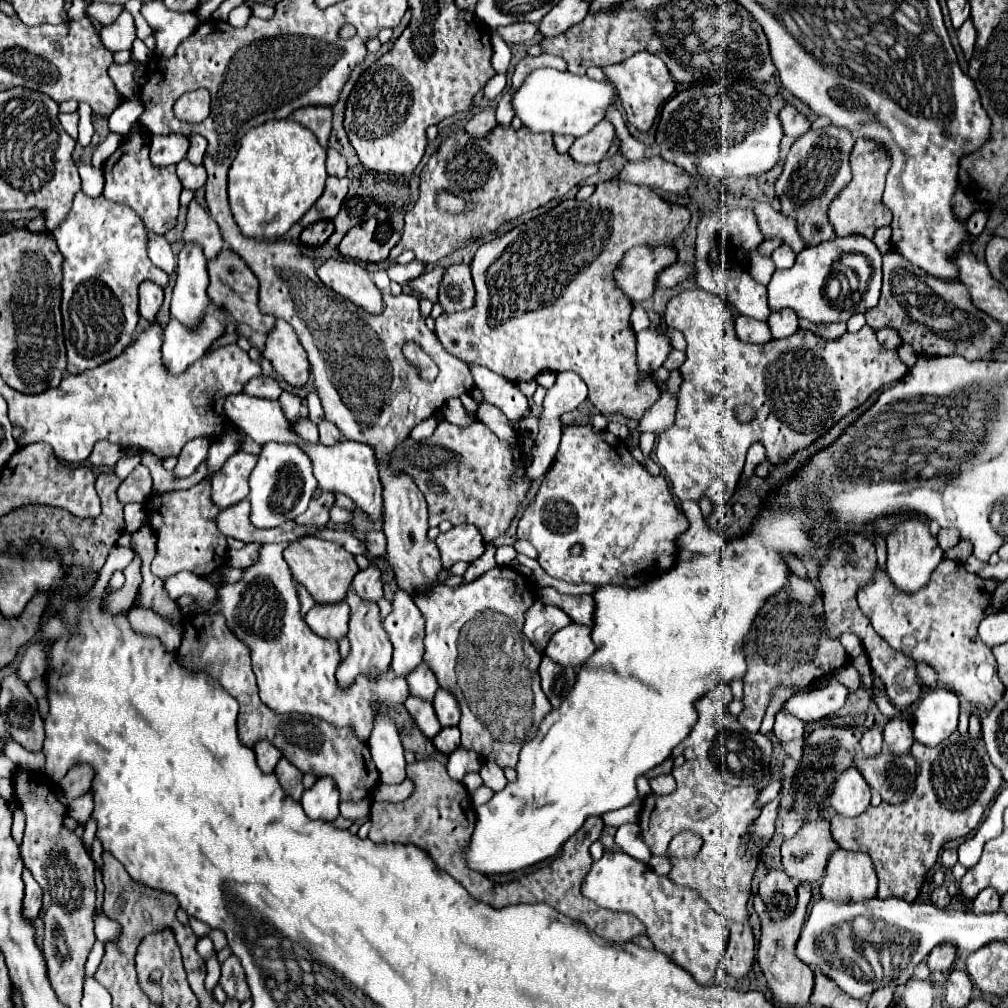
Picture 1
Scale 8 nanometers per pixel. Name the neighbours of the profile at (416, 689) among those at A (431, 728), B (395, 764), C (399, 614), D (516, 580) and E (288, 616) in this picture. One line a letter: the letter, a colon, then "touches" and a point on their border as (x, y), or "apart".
A: touches (420, 698)
B: apart
C: touches (413, 669)
D: touches (433, 672)
E: touches (407, 685)

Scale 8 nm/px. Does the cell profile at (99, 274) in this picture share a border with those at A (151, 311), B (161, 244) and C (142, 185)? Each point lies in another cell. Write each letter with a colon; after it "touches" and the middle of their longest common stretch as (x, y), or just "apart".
A: touches (138, 291)
B: touches (151, 259)
C: touches (128, 207)

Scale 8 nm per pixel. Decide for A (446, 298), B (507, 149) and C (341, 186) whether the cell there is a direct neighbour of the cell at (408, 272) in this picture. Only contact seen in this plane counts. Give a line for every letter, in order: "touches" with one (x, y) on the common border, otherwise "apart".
A: apart
B: touches (422, 261)
C: apart

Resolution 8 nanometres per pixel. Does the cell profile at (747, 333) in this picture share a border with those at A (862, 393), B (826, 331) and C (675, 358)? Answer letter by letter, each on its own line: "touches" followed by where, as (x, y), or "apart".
A: touches (746, 341)
B: apart
C: apart

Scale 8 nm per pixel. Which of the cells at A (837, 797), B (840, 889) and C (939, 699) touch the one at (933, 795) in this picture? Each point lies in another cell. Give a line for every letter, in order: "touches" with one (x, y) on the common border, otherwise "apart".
A: touches (851, 817)
B: touches (872, 863)
C: touches (936, 744)

